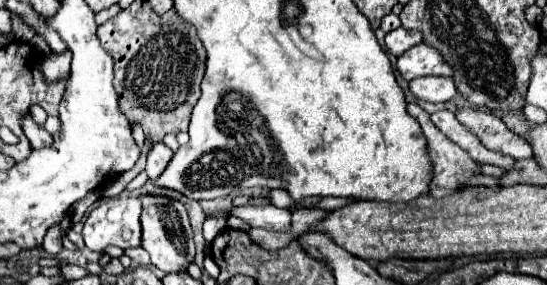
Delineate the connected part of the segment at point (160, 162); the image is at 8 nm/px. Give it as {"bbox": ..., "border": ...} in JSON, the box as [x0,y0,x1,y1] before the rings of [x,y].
{"bbox":[146,143,172,179],"border":[[[156,143],[150,153],[148,153],[148,161],[146,161],[146,173],[148,179],[158,179],[162,175],[162,171],[168,167],[170,159],[172,159],[172,149],[168,149],[164,143]]]}

